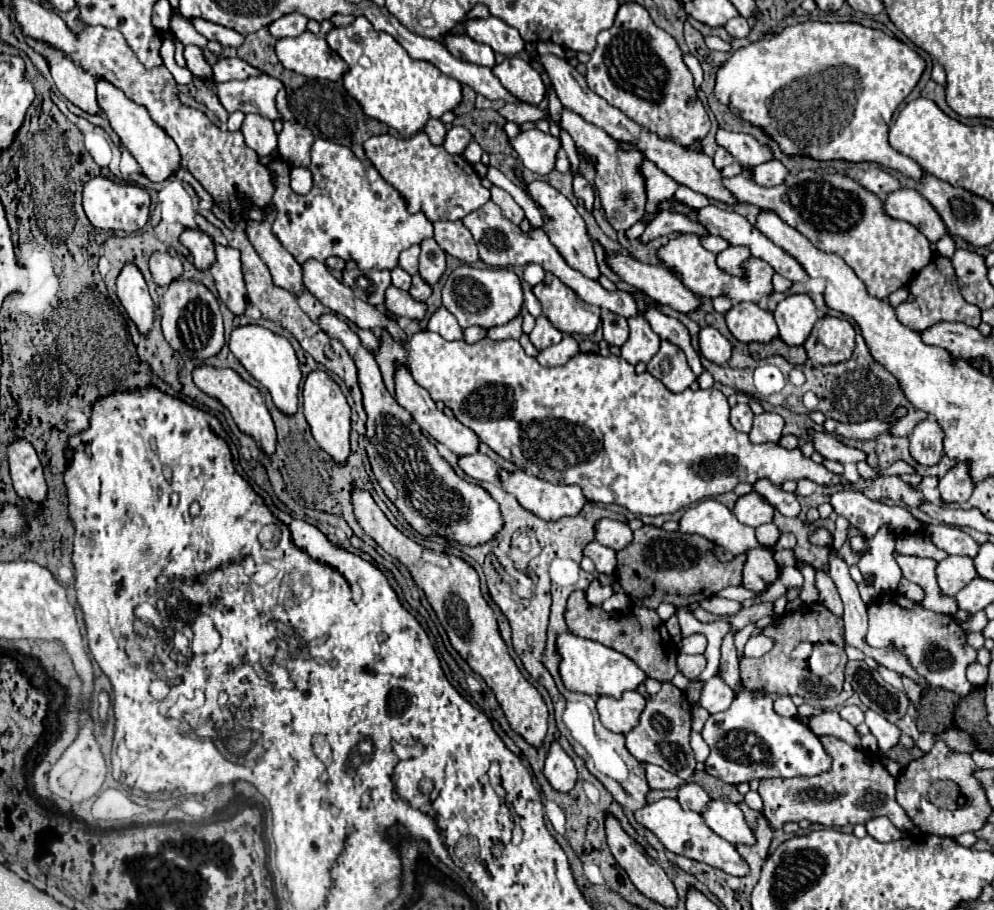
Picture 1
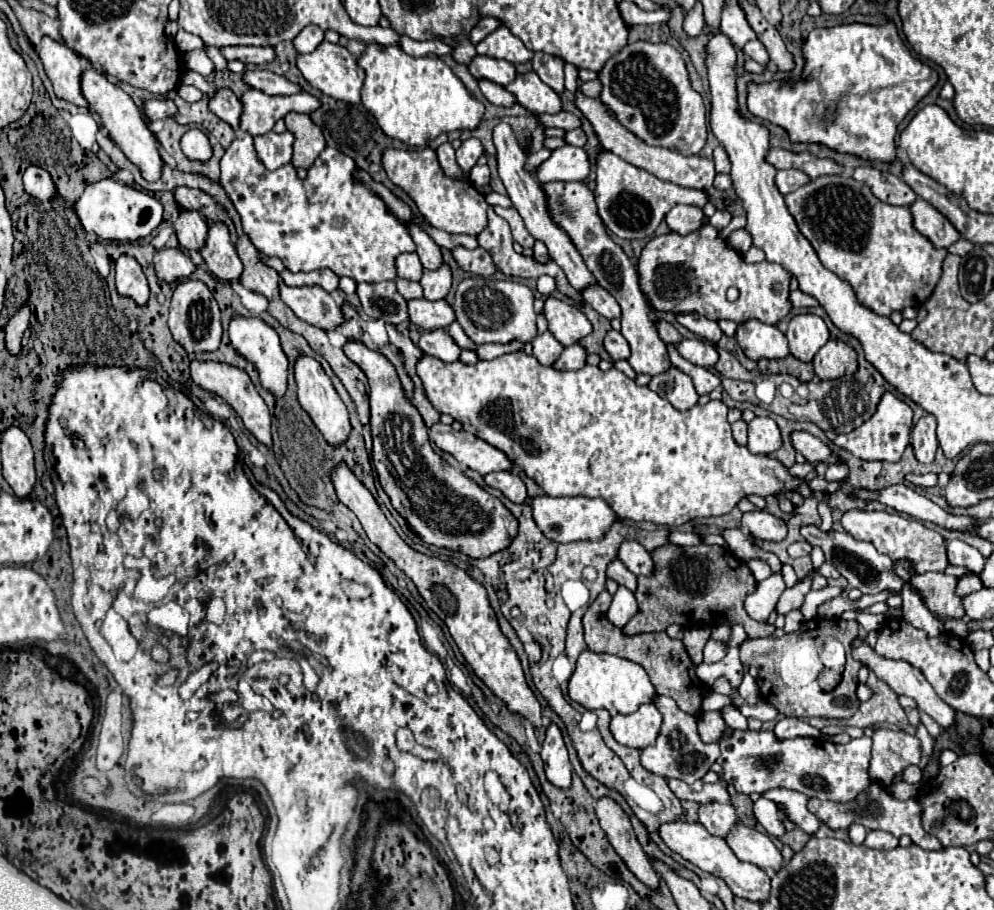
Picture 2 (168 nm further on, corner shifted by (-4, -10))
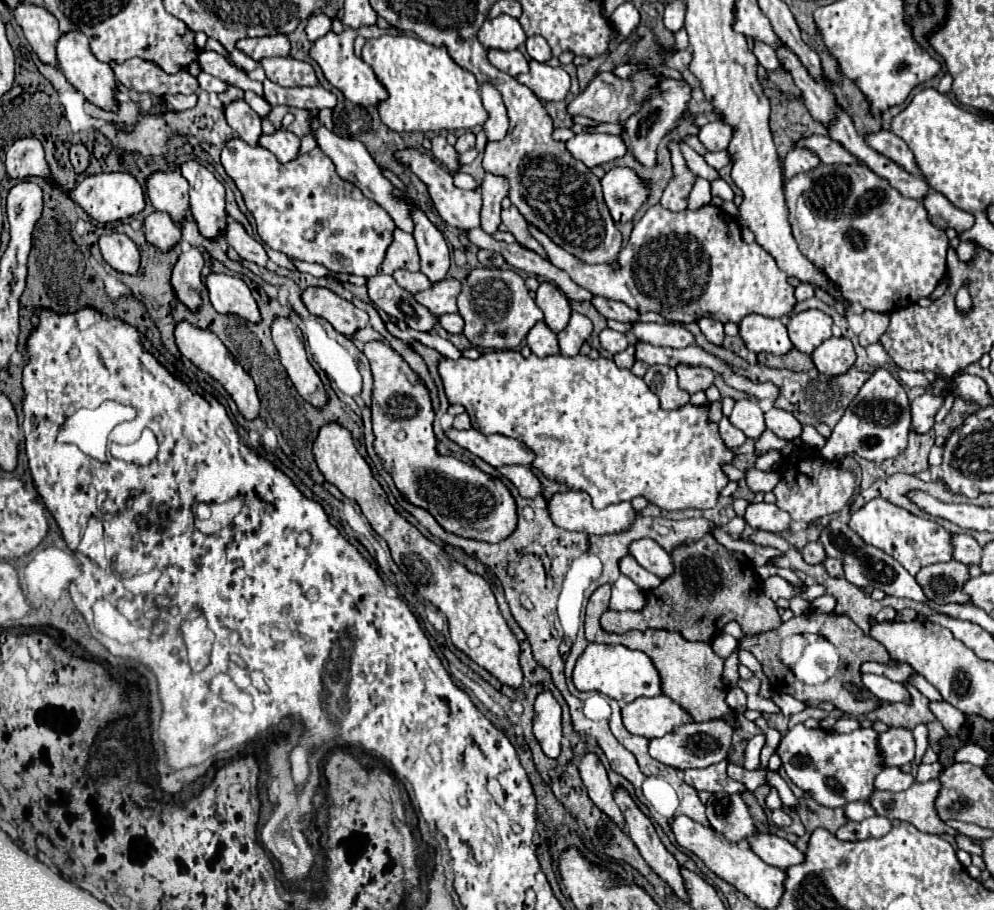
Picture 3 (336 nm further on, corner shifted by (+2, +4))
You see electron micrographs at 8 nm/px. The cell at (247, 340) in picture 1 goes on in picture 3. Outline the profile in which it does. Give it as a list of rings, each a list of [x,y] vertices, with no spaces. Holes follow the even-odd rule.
[[[210,274],[206,278],[206,286],[210,292],[210,302],[220,314],[234,314],[254,324],[262,320],[258,304],[242,278],[226,274]]]

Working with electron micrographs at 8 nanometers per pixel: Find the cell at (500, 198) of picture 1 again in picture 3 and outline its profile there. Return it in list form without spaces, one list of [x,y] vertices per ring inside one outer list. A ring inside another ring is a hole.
[[[510,206],[510,208],[502,210],[502,224],[508,228],[510,234],[514,234],[514,238],[522,246],[526,246],[526,248],[530,248],[530,250],[534,250],[534,252],[538,252],[538,254],[544,256],[542,246],[538,244],[538,240],[534,240],[534,236],[530,236],[530,232],[526,228],[526,220],[522,218],[522,214],[518,212],[516,206]]]

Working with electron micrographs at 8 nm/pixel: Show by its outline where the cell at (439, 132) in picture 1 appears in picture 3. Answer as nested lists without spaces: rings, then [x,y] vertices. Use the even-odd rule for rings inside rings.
[[[438,134],[432,138],[432,154],[436,160],[440,160],[450,174],[456,174],[458,168],[460,168],[460,162],[458,162],[458,152],[454,146],[448,144],[446,136],[444,134]]]

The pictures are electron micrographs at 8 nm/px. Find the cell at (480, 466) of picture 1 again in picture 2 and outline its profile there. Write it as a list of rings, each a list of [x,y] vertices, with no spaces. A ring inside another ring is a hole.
[[[492,472],[492,474],[486,474],[484,480],[486,480],[488,486],[498,488],[506,498],[510,498],[516,504],[524,504],[528,500],[526,484],[516,474],[510,474],[510,472]]]

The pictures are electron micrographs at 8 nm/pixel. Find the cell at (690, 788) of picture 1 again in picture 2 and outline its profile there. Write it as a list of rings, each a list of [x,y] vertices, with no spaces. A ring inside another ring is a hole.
[[[702,804],[698,810],[700,816],[700,824],[714,836],[726,838],[728,830],[732,830],[732,826],[738,824],[738,816],[732,804]]]

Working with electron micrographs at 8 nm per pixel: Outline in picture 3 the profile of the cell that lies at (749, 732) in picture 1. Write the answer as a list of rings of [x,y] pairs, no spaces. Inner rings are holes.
[[[796,724],[780,740],[776,754],[780,756],[788,778],[798,788],[810,792],[818,804],[836,808],[846,802],[866,800],[866,796],[874,790],[872,782],[882,770],[882,764],[878,764],[876,736],[878,734],[872,728],[858,728],[850,734],[838,734],[834,730],[812,730],[804,724]]]

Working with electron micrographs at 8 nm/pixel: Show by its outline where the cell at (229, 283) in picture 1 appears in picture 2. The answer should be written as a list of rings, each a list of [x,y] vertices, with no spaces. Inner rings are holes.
[[[210,222],[208,238],[200,248],[200,256],[206,272],[210,272],[220,282],[240,280],[242,262],[236,254],[234,244],[230,242],[230,232],[226,224]]]

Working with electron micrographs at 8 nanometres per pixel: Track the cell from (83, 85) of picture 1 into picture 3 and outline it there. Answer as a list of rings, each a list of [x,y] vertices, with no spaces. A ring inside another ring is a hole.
[[[24,2],[14,10],[14,18],[16,22],[20,22],[24,36],[32,50],[38,54],[38,58],[48,66],[58,68],[56,42],[60,40],[62,32],[58,28],[56,16],[52,16],[46,8]]]

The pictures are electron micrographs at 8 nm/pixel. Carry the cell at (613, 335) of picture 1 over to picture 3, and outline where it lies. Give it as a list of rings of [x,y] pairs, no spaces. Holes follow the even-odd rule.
[[[606,328],[606,330],[600,332],[600,344],[602,344],[602,348],[608,350],[610,354],[616,354],[616,352],[626,350],[626,346],[628,346],[630,342],[628,342],[628,338],[626,338],[622,332],[616,332],[616,330]]]

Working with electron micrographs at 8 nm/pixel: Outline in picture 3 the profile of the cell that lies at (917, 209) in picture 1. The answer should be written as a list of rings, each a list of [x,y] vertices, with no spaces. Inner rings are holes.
[[[930,190],[922,202],[928,212],[928,220],[940,230],[954,228],[958,234],[962,234],[964,230],[972,228],[972,224],[974,224],[974,216],[970,212],[954,208],[950,204],[950,200],[946,200],[946,196],[942,196],[936,190]]]

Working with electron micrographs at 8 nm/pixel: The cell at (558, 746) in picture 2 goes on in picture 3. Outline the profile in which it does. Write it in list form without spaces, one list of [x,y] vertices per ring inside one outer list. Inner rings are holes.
[[[542,692],[534,704],[534,736],[548,758],[560,756],[560,704],[552,692]]]

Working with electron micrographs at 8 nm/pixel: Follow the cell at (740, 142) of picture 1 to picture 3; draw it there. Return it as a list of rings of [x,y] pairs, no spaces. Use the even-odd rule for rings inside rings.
[[[808,136],[808,138],[800,138],[796,142],[796,146],[798,148],[812,150],[820,158],[820,162],[824,162],[824,164],[856,164],[858,162],[858,160],[854,160],[854,156],[850,156],[850,152],[846,152],[830,136]]]

